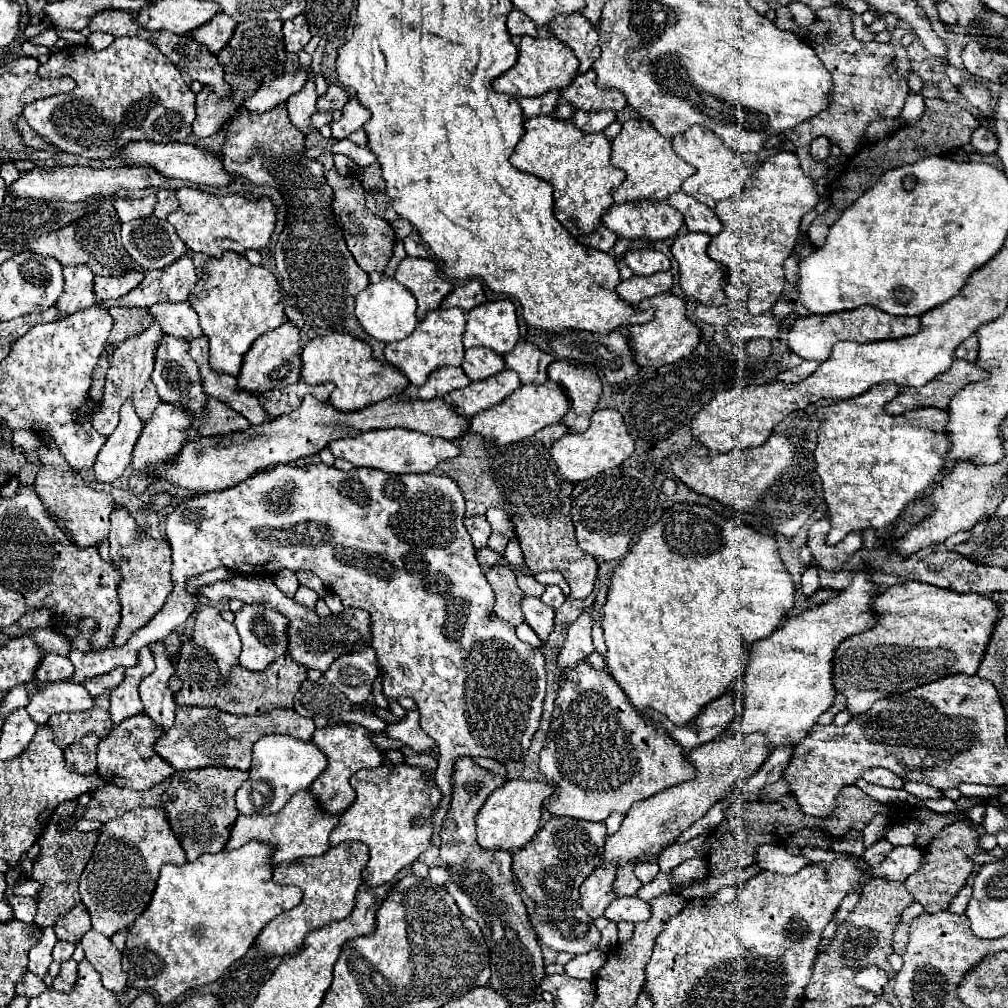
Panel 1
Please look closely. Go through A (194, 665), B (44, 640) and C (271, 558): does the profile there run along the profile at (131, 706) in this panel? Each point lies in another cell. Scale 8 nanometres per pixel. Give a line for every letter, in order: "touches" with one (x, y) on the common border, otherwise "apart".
A: apart
B: apart
C: touches (137, 656)

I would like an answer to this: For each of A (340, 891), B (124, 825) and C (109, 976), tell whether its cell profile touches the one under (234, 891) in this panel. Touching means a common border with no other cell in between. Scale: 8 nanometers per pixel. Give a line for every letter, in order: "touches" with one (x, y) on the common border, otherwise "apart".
A: touches (283, 911)
B: touches (155, 887)
C: touches (123, 969)

